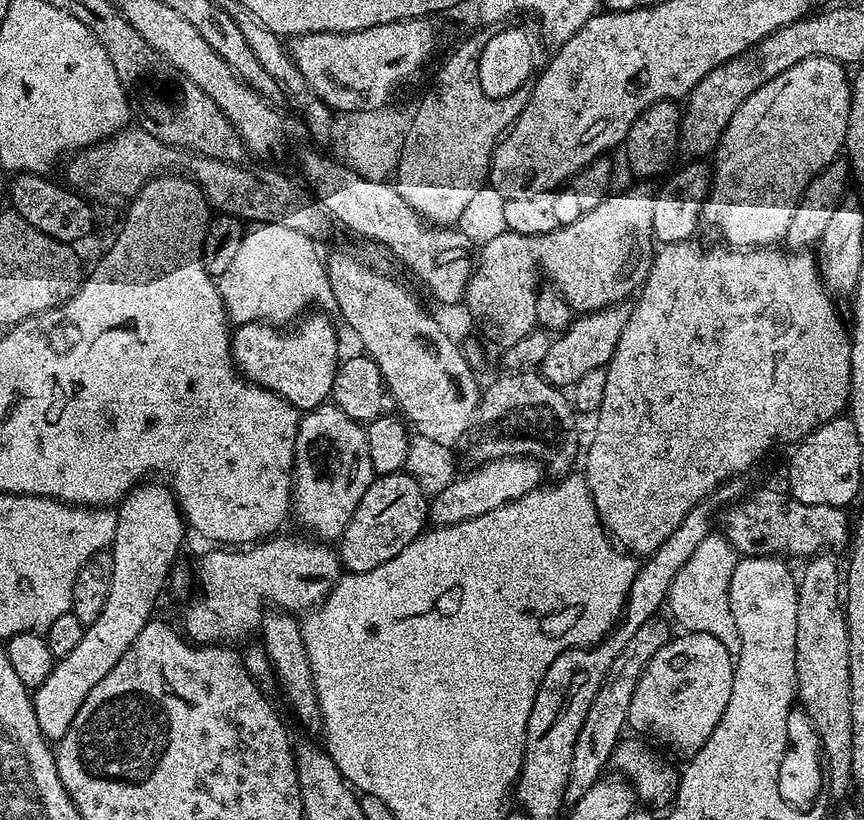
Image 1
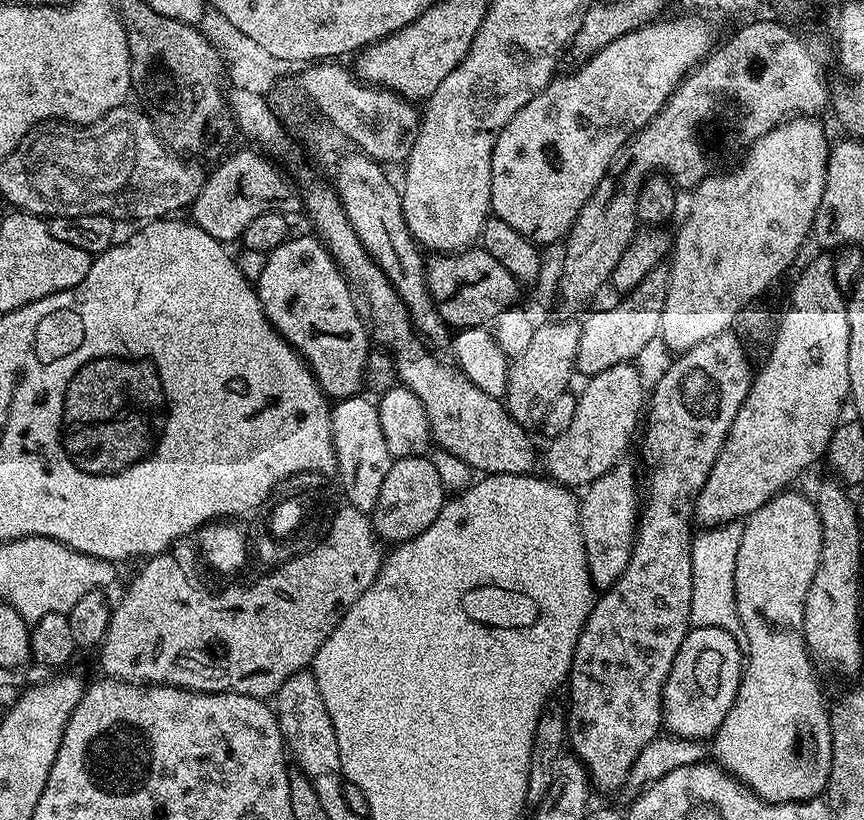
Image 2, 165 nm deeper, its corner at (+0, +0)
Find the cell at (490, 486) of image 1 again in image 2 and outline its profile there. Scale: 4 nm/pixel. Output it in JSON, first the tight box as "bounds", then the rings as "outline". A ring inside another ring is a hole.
{"bounds":[545,362,646,488],"outline":[[[630,362],[619,364],[589,377],[577,397],[574,421],[562,435],[549,441],[545,473],[555,483],[584,488],[621,463],[646,404],[646,388],[644,392],[642,378],[634,367]]]}

